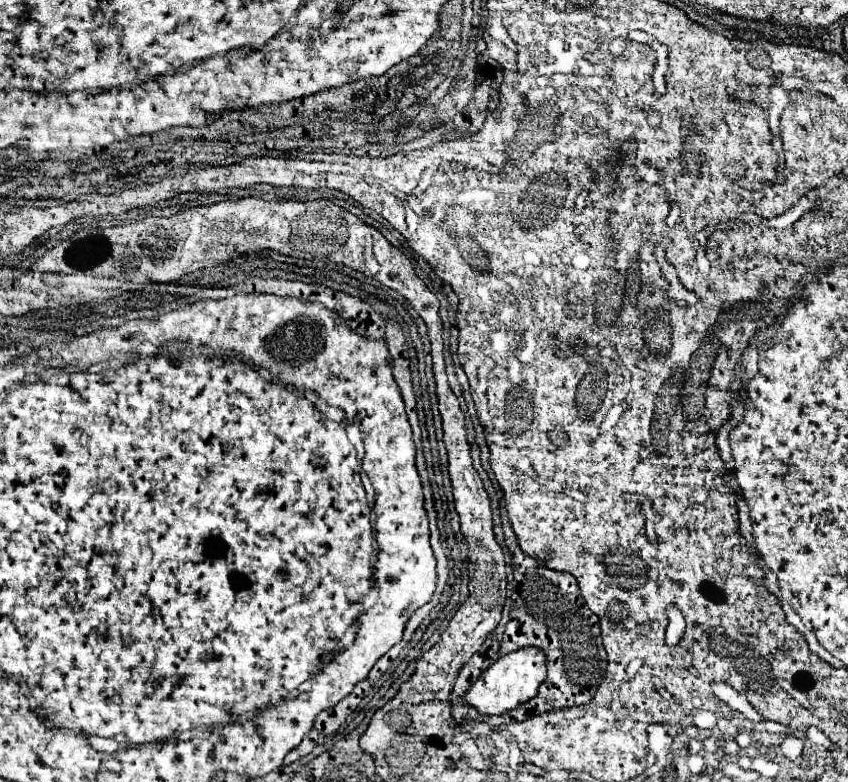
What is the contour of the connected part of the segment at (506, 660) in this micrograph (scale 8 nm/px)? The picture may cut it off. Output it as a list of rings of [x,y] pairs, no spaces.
[[[521,648],[513,654],[507,654],[499,660],[495,660],[493,666],[489,666],[481,678],[469,688],[469,692],[463,696],[463,704],[475,708],[477,712],[485,716],[499,716],[509,710],[519,708],[521,704],[529,702],[537,696],[537,690],[541,682],[545,680],[545,656],[539,650],[533,648]]]

